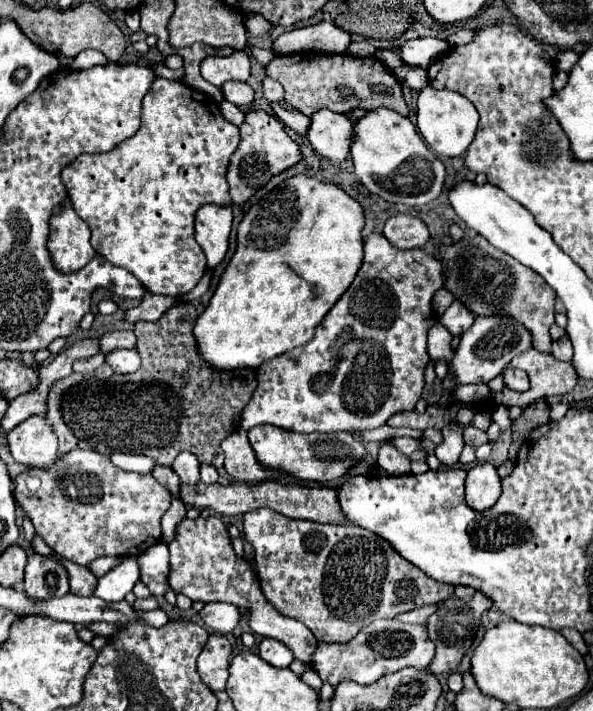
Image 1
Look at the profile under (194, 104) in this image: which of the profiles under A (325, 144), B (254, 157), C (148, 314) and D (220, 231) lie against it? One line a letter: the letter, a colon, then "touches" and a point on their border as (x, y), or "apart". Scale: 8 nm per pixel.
A: apart
B: touches (229, 165)
C: touches (163, 295)
D: touches (194, 227)

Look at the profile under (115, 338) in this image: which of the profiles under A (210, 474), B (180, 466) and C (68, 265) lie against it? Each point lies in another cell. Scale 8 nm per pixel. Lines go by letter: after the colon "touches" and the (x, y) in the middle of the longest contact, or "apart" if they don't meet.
A: apart
B: apart
C: apart

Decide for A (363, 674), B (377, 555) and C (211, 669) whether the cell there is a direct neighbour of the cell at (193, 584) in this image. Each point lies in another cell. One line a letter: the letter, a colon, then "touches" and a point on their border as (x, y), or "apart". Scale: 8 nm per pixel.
A: touches (313, 653)
B: touches (277, 607)
C: apart

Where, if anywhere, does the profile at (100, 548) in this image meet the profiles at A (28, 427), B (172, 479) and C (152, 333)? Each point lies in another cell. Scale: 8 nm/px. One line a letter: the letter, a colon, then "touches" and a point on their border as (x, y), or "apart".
A: touches (47, 467)
B: touches (161, 484)
C: touches (100, 452)

